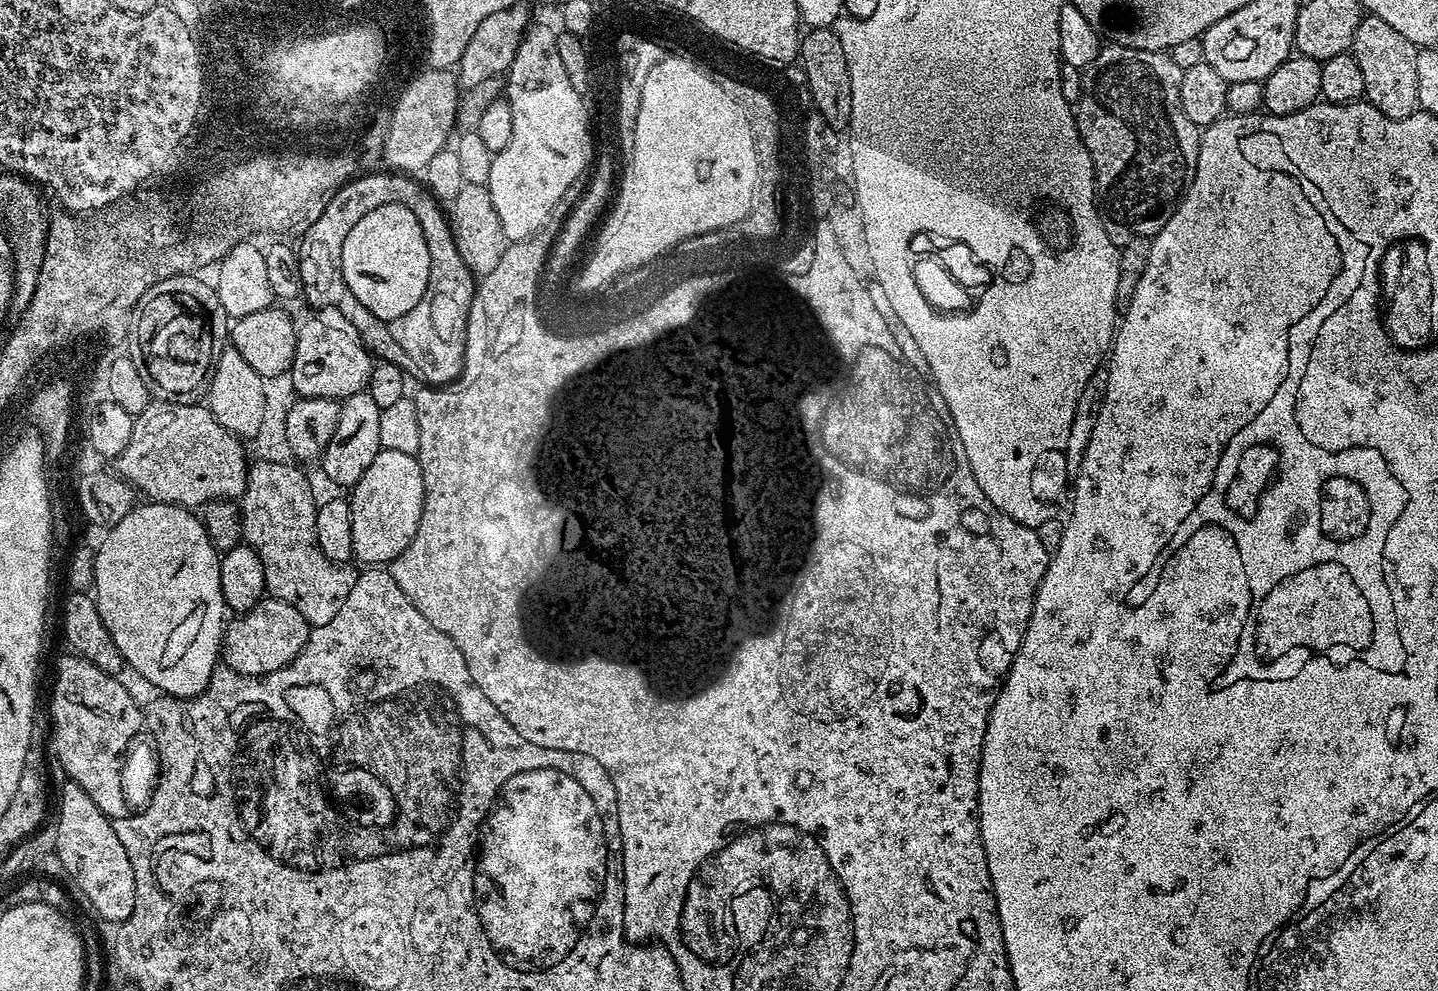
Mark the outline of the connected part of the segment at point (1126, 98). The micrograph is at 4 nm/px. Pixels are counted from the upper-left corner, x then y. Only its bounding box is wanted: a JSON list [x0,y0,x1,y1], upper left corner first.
[1074,42,1202,246]

